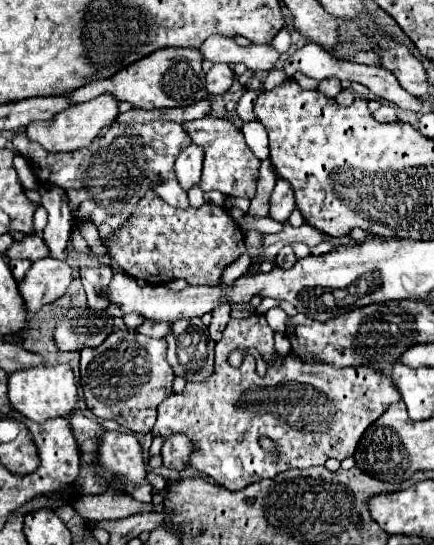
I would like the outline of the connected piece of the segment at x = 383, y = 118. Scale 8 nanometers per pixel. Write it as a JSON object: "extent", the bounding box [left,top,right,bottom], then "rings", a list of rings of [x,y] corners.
{"extent":[373,104,397,122],"rings":[[[383,104],[377,112],[373,112],[373,118],[379,120],[379,122],[395,122],[397,120],[397,114],[395,114],[395,108],[393,106]]]}

